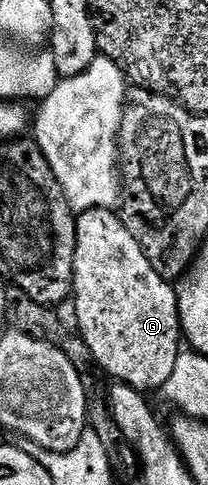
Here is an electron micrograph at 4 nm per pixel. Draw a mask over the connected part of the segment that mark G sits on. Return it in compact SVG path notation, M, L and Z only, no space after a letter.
M89 209L78 213L76 220L78 226L72 302L74 317L78 320L77 332L82 334L84 343L88 343L94 364L103 374L111 373L115 382L130 385L134 389L160 391L172 376L176 359L184 345L177 288L152 271L148 255L144 255L140 243L136 243L132 231L124 227L121 216L114 209Z

